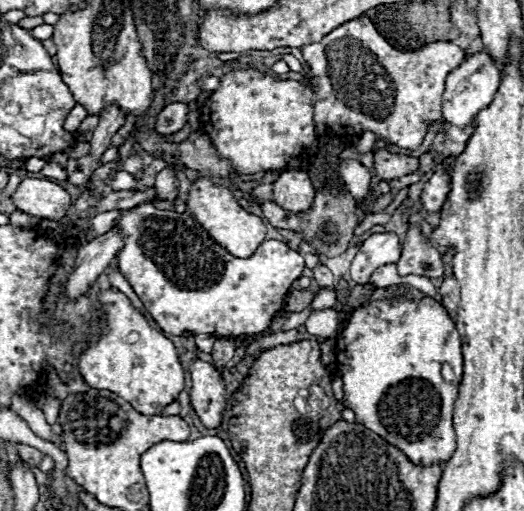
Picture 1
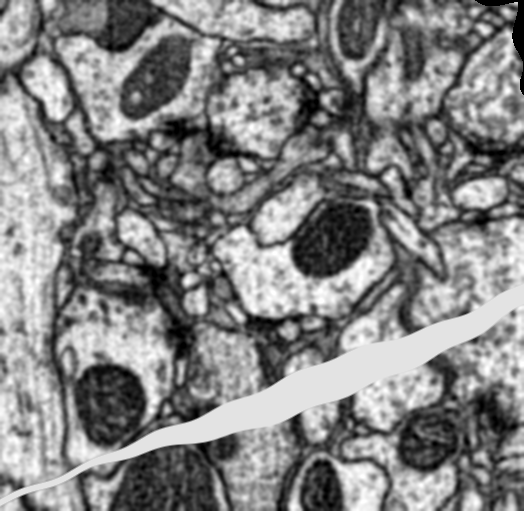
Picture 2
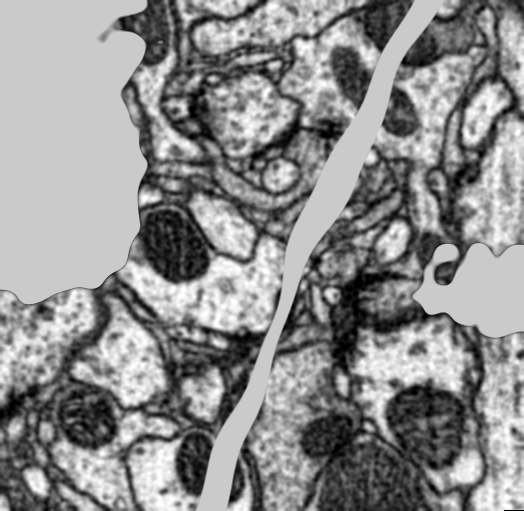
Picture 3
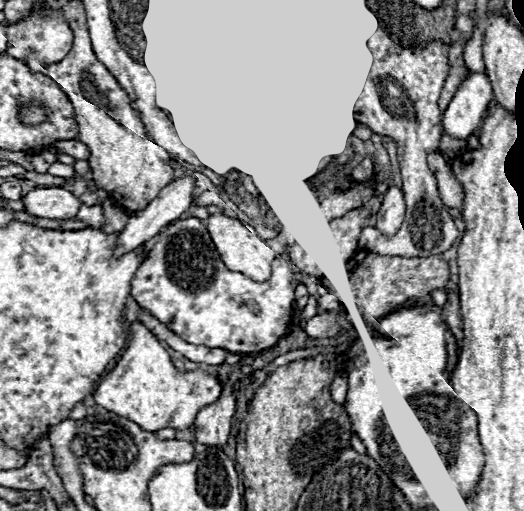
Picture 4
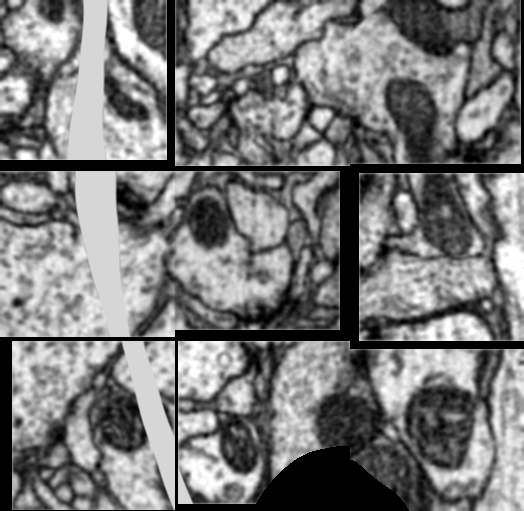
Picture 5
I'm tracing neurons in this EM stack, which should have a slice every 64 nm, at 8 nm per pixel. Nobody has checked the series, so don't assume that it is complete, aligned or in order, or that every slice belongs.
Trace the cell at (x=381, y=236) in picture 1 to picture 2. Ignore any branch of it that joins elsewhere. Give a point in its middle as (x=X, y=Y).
(x=137, y=233)

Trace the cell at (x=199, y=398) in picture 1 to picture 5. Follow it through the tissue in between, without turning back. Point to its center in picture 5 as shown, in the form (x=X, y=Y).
(x=239, y=397)

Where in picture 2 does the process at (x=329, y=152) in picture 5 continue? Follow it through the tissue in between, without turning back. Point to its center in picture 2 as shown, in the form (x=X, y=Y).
(x=223, y=178)

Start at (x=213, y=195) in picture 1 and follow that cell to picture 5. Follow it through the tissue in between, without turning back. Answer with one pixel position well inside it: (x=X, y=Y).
(x=256, y=214)

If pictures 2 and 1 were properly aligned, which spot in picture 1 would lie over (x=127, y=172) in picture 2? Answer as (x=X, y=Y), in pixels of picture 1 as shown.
(x=391, y=182)

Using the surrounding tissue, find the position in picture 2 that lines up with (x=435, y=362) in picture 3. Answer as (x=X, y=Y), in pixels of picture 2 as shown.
(x=94, y=341)

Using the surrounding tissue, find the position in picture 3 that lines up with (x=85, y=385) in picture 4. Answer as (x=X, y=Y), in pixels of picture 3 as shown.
(x=65, y=360)

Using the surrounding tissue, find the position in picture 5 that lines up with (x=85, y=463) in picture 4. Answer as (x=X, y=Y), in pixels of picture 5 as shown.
(x=97, y=439)

